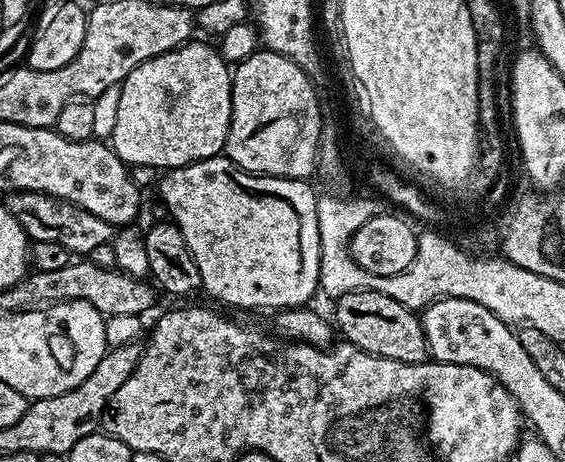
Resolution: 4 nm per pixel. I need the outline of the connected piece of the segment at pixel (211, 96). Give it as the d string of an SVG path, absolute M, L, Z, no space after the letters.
M189 42L179 48L158 54L142 62L119 85L118 118L110 147L117 158L129 166L181 168L211 156L221 155L228 142L228 127L232 121L232 73L227 60L215 47Z

